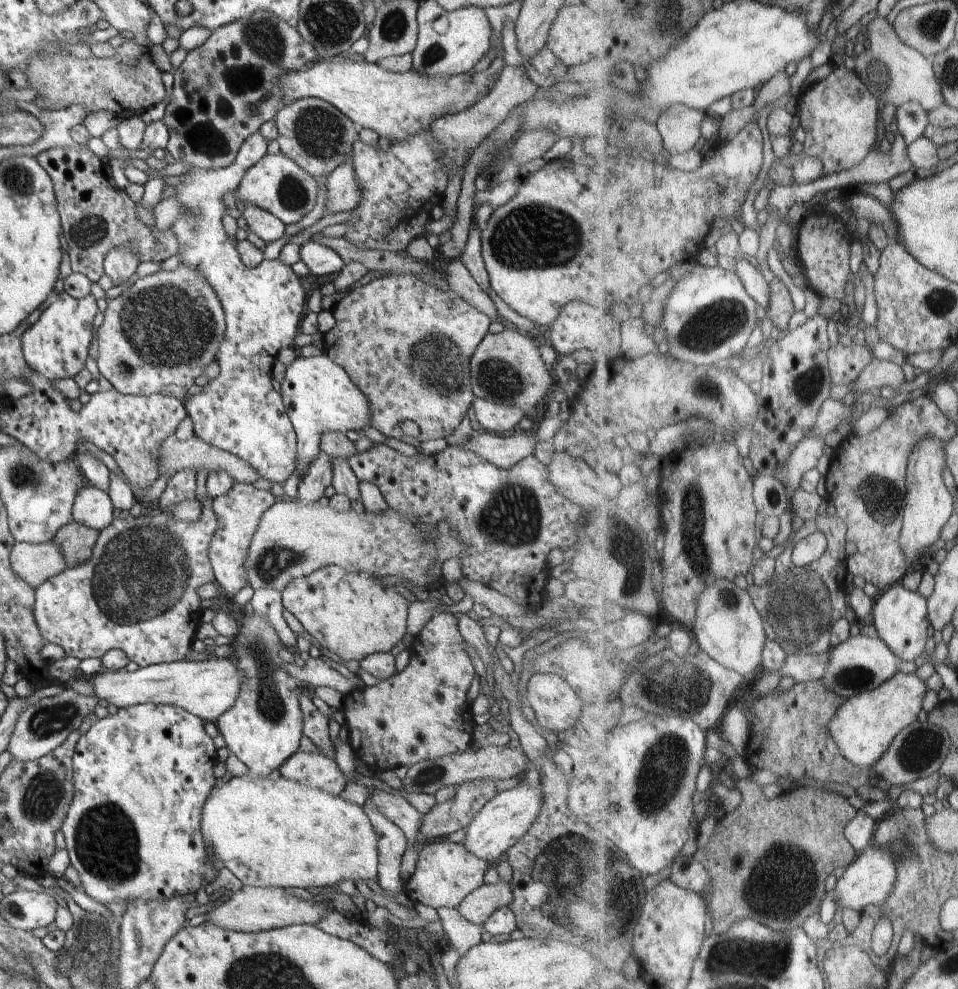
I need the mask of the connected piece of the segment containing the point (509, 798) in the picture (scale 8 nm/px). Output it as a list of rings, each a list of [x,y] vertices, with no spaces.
[[[523,781],[514,788],[498,793],[488,801],[466,826],[464,844],[468,851],[490,863],[506,854],[527,832],[542,810],[545,794],[539,785],[531,786]]]

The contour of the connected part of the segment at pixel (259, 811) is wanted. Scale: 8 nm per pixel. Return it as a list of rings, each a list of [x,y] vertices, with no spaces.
[[[252,772],[243,774],[241,777],[231,777],[230,780],[223,784],[214,785],[209,797],[203,804],[201,812],[201,835],[208,848],[212,860],[220,863],[222,867],[228,868],[243,885],[253,887],[276,887],[287,889],[290,887],[304,888],[315,891],[319,886],[337,886],[341,880],[352,879],[354,882],[358,878],[368,881],[370,884],[377,880],[377,866],[379,865],[378,841],[370,819],[363,811],[363,807],[344,800],[339,795],[333,795],[320,789],[307,787],[290,779],[278,776],[278,778],[270,778],[270,776],[258,777]]]

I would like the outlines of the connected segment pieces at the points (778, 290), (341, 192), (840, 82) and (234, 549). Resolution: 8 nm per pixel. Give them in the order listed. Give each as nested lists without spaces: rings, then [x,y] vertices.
[[[776,277],[772,281],[772,300],[768,308],[768,317],[774,322],[774,326],[780,329],[783,334],[787,332],[794,314],[796,314],[796,304],[790,286]]]
[[[352,154],[347,156],[345,163],[339,164],[328,176],[326,180],[327,201],[325,214],[354,211],[361,200],[361,188],[359,182],[355,179],[355,170],[353,167]]]
[[[845,63],[837,66],[823,81],[803,94],[804,97],[798,110],[803,129],[806,131],[804,155],[821,158],[825,162],[825,176],[847,171],[868,159],[873,148],[879,144],[882,135],[882,126],[880,126],[882,112],[880,112],[880,99],[870,90],[869,84],[858,70],[846,68]]]
[[[235,482],[230,492],[216,497],[210,504],[217,518],[217,530],[209,544],[208,558],[215,574],[215,584],[220,584],[227,593],[233,596],[240,588],[248,585],[243,565],[245,554],[262,513],[275,502],[276,498],[270,491],[256,488],[252,483]]]

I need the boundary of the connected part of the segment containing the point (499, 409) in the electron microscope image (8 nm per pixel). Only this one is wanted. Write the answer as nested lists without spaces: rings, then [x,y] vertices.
[[[478,397],[474,398],[472,405],[478,422],[485,430],[501,435],[516,430],[518,422],[527,415],[514,405],[498,404]]]

